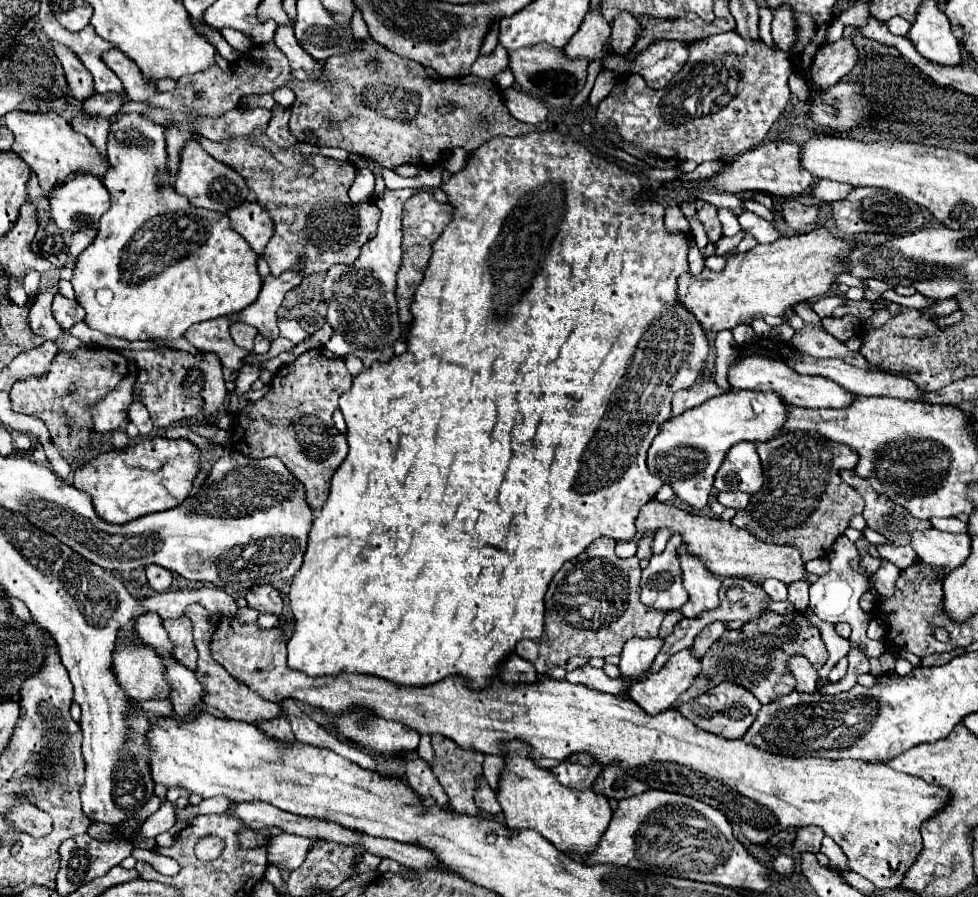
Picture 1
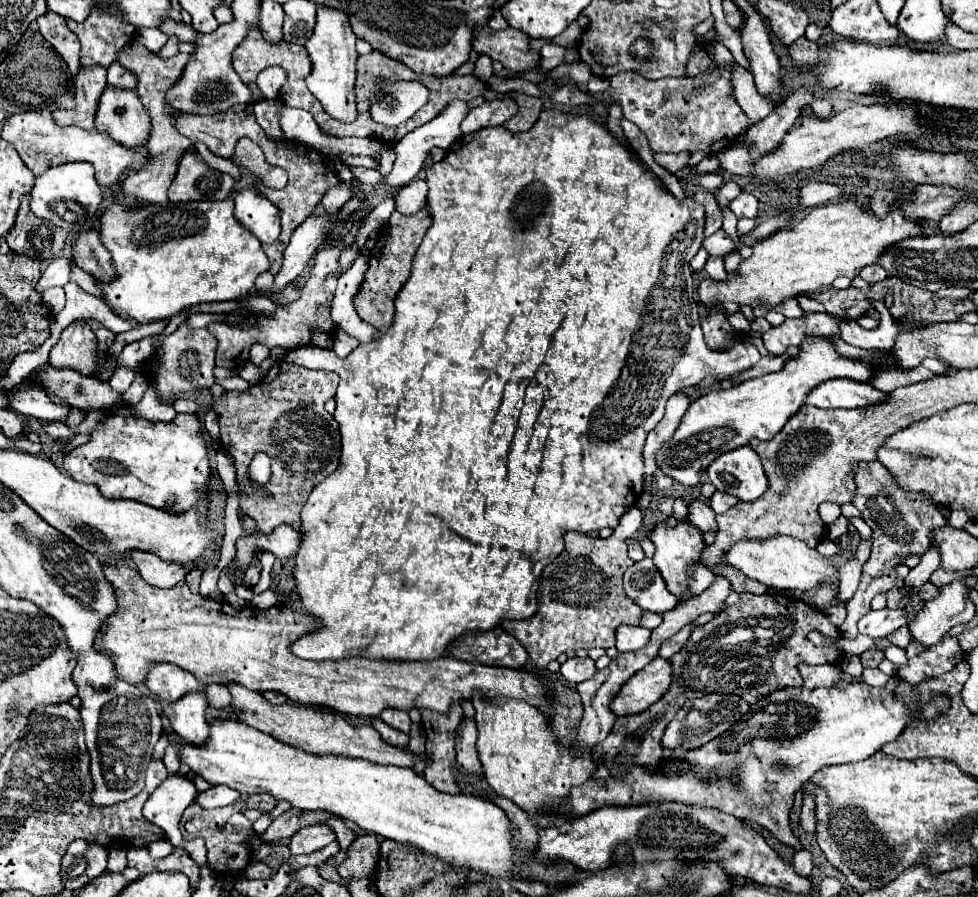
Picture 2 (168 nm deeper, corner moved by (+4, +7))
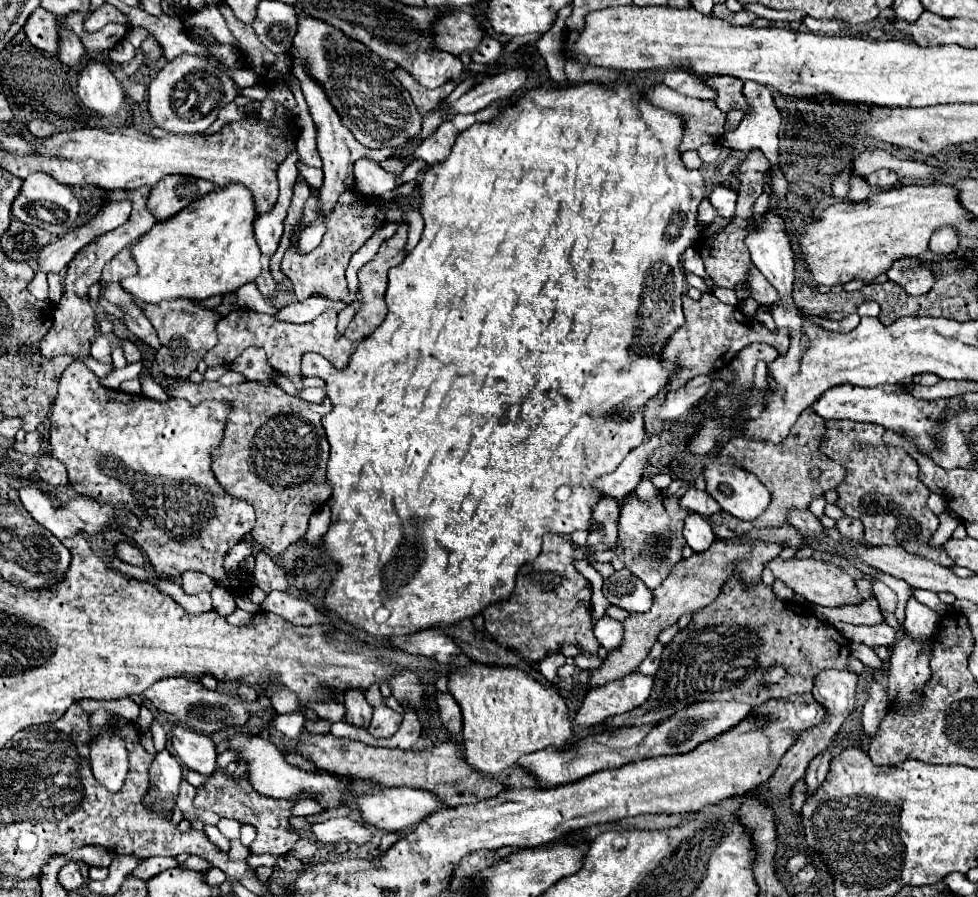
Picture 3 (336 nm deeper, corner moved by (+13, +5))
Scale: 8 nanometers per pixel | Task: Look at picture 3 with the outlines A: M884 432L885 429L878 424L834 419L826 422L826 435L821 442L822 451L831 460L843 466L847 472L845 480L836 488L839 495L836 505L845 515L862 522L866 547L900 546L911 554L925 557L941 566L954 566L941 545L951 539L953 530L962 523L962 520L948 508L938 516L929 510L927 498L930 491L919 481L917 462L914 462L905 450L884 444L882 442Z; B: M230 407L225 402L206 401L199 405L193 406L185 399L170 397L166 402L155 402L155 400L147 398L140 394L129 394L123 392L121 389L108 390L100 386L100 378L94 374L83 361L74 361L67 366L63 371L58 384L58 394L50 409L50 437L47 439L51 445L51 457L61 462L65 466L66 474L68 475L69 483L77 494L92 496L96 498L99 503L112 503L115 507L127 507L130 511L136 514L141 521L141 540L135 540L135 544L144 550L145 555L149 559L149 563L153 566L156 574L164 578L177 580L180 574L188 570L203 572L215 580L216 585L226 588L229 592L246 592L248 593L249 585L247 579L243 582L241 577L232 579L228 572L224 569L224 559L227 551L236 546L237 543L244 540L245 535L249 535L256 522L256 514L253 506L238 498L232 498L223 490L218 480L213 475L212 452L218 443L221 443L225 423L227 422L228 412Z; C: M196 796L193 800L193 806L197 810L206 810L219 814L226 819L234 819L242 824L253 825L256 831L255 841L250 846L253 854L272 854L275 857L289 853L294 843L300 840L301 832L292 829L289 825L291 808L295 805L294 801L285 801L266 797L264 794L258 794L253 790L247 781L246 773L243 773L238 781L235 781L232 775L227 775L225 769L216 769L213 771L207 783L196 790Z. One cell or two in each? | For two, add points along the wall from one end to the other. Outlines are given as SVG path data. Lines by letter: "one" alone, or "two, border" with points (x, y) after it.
A: two, border (938, 516), (939, 523), (928, 537), (927, 543), (931, 547), (940, 546)
B: one
C: one

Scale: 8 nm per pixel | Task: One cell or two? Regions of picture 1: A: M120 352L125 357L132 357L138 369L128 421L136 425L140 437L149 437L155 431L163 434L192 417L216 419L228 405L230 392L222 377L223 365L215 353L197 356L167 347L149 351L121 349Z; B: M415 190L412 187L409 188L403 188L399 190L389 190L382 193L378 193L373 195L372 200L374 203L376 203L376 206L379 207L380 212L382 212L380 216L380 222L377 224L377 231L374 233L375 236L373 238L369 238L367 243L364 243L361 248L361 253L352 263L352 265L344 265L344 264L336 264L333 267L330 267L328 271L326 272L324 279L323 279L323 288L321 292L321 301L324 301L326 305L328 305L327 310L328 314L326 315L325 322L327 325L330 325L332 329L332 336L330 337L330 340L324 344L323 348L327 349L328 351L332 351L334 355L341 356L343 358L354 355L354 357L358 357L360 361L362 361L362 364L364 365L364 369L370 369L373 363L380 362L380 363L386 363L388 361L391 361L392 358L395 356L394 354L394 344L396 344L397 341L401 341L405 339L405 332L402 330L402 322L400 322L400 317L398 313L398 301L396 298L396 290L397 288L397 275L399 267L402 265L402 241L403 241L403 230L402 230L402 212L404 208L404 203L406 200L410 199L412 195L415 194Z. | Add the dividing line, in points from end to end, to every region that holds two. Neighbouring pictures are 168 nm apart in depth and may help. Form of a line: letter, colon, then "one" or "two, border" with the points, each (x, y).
A: two, border (133, 402), (139, 402), (146, 409), (154, 431)
B: one

